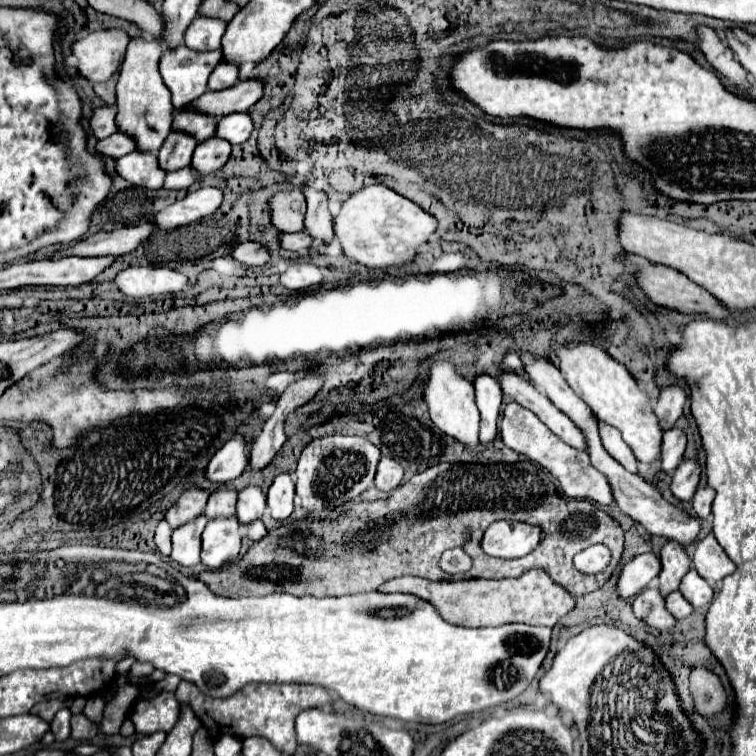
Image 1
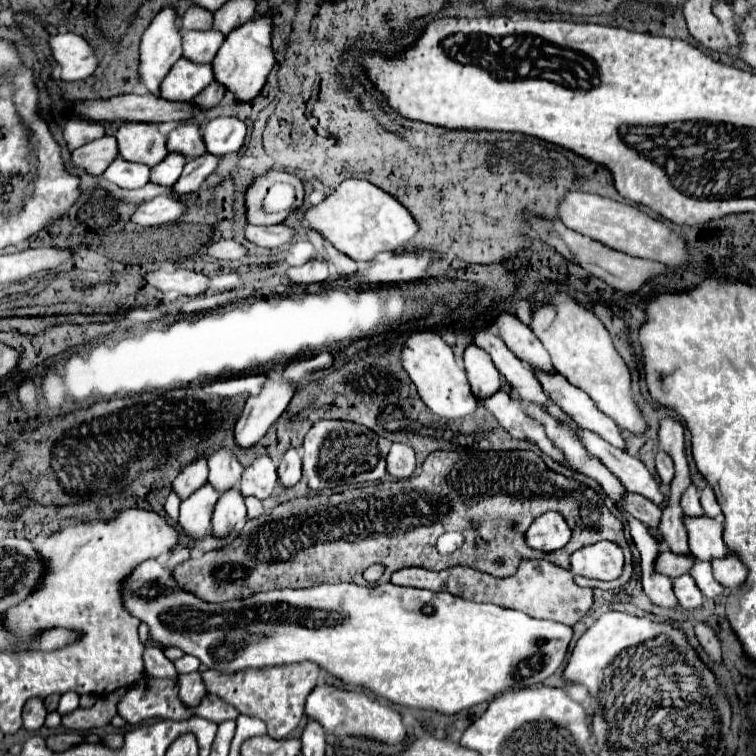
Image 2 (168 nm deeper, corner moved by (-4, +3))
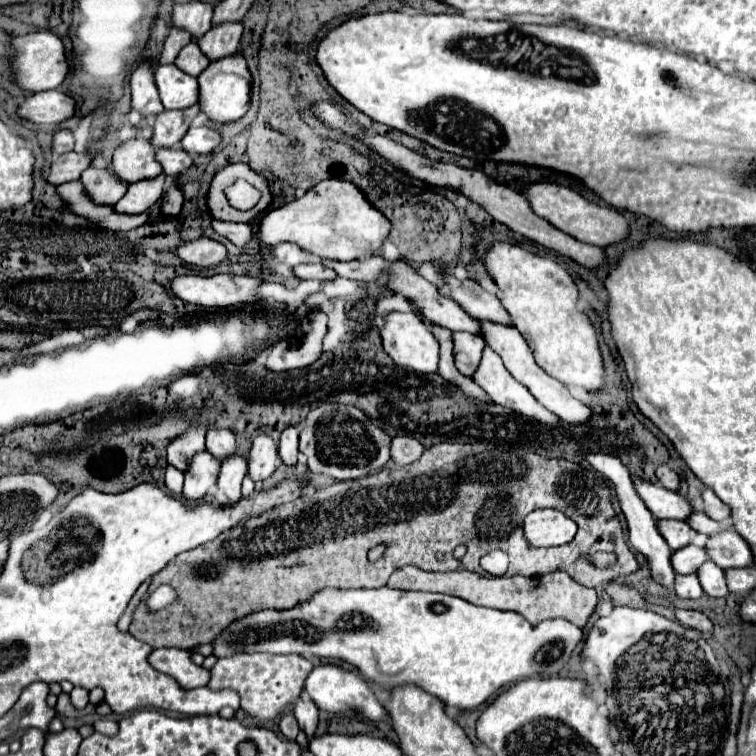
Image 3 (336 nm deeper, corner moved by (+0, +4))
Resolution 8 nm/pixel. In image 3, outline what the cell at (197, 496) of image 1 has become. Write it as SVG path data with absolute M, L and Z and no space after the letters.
M191 423L187 431L177 435L167 445L167 461L181 471L187 471L191 457L205 449L205 427L201 423Z

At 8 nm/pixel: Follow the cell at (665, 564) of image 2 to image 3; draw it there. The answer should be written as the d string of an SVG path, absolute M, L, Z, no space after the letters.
M687 545L679 551L673 553L671 561L673 561L673 569L681 575L691 575L697 573L699 565L703 565L709 559L707 549L705 547L697 547L697 545Z

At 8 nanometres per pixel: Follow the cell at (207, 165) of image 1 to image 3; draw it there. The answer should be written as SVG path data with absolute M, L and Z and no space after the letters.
M175 183L161 199L161 213L165 217L177 217L181 213L181 207L183 207L183 195Z

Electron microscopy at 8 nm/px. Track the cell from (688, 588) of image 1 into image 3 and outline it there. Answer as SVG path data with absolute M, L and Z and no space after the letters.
M707 561L701 565L701 569L697 571L699 581L703 591L709 597L725 597L727 591L727 581L725 581L725 569L721 569L719 565L715 565L713 561Z

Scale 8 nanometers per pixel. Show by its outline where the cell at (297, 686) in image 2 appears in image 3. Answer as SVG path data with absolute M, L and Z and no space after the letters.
M237 653L235 657L219 659L211 669L211 689L235 689L241 695L241 707L253 717L273 719L289 703L295 703L303 691L305 679L313 663L303 655L269 655L269 653Z

